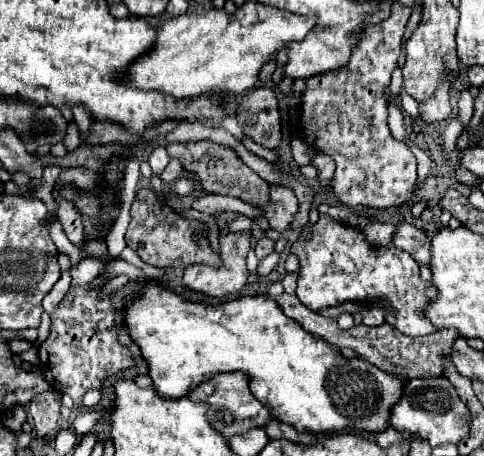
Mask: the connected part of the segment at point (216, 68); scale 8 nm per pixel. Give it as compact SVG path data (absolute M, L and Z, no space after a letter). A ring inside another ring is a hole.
M255 1L243 3L233 13L211 9L205 13L185 13L165 21L157 29L153 51L137 59L127 71L127 83L145 91L165 91L173 97L197 97L211 89L221 89L223 97L249 91L259 81L261 67L287 43L303 41L315 27L317 15L293 15Z

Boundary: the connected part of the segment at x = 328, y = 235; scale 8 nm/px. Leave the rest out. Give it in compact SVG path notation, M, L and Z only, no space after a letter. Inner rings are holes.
M321 215L319 221L309 229L309 235L303 231L289 251L297 255L301 263L297 279L299 301L311 311L335 307L345 301L373 301L375 307L383 309L385 321L391 327L399 329L403 335L421 337L437 331L433 323L427 321L423 311L435 299L435 295L439 295L439 291L431 283L421 279L419 265L407 251L395 245L375 247L367 243L363 231L345 225L329 215ZM381 299L385 299L385 303ZM387 307L393 311L387 311Z

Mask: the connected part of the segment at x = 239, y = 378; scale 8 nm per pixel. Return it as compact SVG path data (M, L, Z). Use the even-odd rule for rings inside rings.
M241 371L221 373L217 377L201 383L195 391L191 391L189 397L195 399L195 401L207 401L209 403L207 419L225 437L233 437L233 435L245 433L245 431L249 431L253 427L265 427L267 421L271 419L269 409L251 395L251 391L249 391L249 375L245 375Z

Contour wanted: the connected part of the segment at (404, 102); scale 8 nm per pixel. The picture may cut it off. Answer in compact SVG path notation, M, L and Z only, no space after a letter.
M406 91L400 92L401 108L412 118L419 117L419 102L413 99Z

